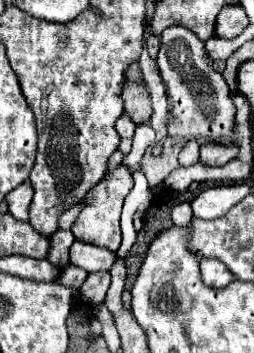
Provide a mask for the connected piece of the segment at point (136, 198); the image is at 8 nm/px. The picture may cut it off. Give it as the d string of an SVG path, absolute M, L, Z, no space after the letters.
M135 170L135 172L133 172L133 180L135 180L135 186L133 186L133 190L129 192L129 198L127 198L127 202L125 202L125 206L123 206L123 214L121 214L123 244L121 244L119 252L117 252L117 258L123 258L123 256L129 252L129 248L133 246L133 242L135 242L135 236L137 236L135 226L133 226L133 216L135 216L135 212L145 212L145 210L149 208L151 198L153 198L153 194L149 192L147 178L145 178L145 174L143 174L141 170Z

